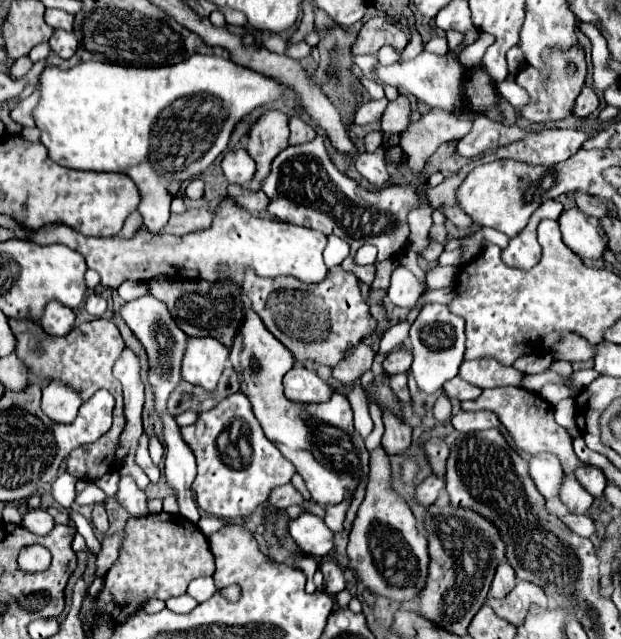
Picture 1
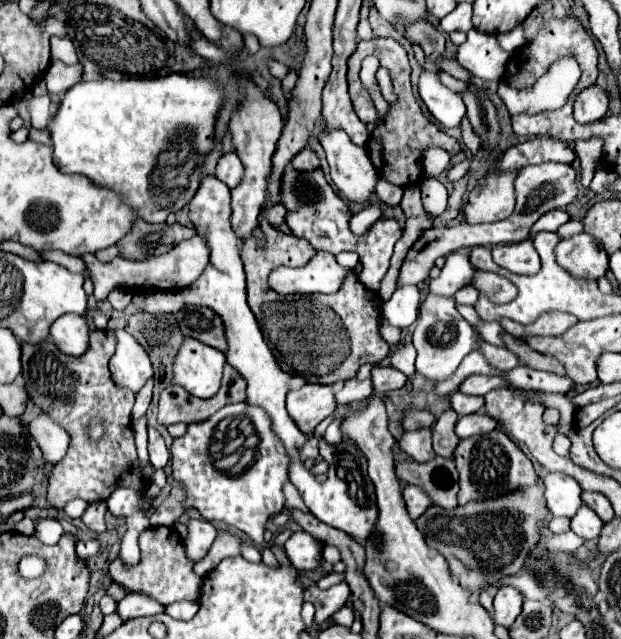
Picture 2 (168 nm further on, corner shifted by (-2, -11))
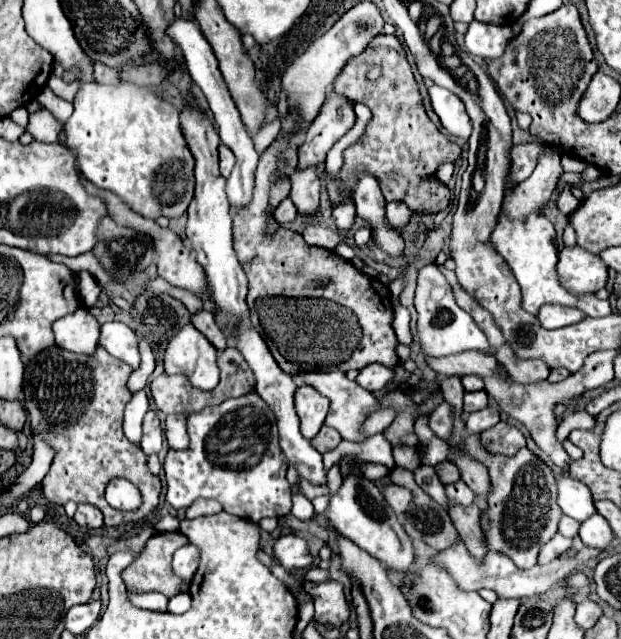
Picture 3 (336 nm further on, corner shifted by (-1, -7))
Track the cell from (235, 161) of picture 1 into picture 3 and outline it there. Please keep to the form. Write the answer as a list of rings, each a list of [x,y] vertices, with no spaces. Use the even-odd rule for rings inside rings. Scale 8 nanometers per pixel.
[[[225,144],[219,146],[219,160],[221,160],[221,174],[227,178],[231,168],[233,168],[233,164],[235,164],[235,156],[233,156],[233,152]]]

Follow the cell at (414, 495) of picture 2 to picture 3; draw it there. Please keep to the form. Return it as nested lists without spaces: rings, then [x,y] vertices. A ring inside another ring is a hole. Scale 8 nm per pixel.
[[[387,484],[387,486],[383,488],[383,496],[385,496],[387,504],[391,504],[391,508],[395,510],[395,514],[399,514],[399,516],[407,510],[409,502],[413,500],[409,490],[405,490],[405,488],[401,488],[401,486],[395,486],[395,484]]]

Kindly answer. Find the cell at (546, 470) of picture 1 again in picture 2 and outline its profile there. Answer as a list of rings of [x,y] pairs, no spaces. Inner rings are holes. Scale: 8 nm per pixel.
[[[548,472],[542,478],[542,482],[546,488],[544,498],[546,498],[546,506],[548,506],[550,514],[572,518],[582,504],[582,500],[580,500],[582,488],[578,486],[578,482],[572,476],[566,476],[560,472],[554,472],[554,474]]]

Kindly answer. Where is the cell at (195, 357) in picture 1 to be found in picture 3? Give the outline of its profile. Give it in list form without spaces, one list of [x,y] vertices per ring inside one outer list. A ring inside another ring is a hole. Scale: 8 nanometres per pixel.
[[[193,324],[183,326],[169,340],[163,362],[167,374],[185,374],[199,390],[213,390],[219,382],[217,350]]]

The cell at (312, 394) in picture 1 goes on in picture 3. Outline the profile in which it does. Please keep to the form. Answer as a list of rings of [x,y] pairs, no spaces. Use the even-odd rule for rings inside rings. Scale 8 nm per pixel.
[[[299,386],[295,392],[295,408],[301,420],[301,434],[309,440],[315,438],[327,416],[329,400],[311,386]]]

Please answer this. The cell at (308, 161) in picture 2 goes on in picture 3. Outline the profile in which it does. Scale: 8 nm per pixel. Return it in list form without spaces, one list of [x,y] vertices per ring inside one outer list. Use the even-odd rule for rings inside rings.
[[[315,168],[297,170],[291,176],[291,194],[289,194],[289,198],[293,200],[299,216],[303,216],[305,220],[317,218],[319,188],[321,188],[321,180],[319,180]]]

